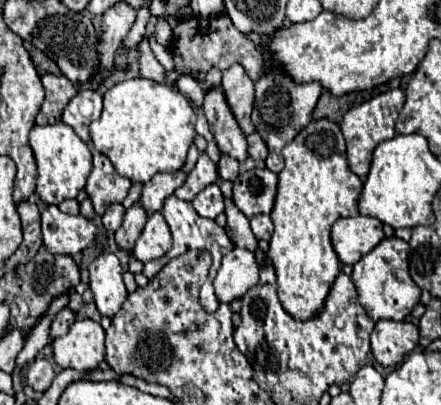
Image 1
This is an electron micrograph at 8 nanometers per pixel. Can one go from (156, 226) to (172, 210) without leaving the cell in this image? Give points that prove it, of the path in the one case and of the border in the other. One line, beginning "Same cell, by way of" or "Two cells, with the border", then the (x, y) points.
Two cells, with the border (144, 263), (149, 262), (149, 260), (162, 258), (172, 248), (170, 228), (167, 222), (165, 222), (165, 217), (160, 212)

